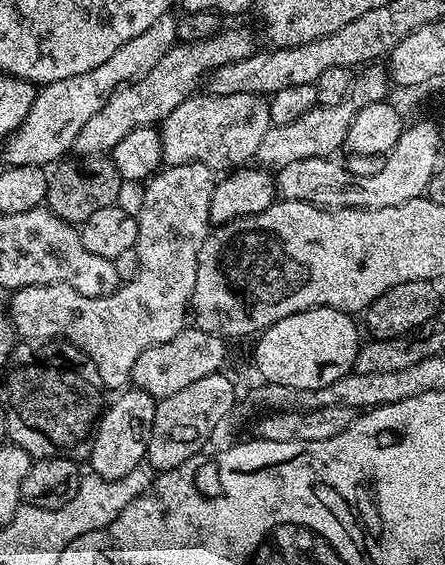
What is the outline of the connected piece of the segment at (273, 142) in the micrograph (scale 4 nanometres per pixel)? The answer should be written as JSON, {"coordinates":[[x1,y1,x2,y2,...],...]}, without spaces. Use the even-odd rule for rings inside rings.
{"coordinates":[[380,64,365,65,356,74,356,83,343,101,335,102,332,106,315,106,306,112,306,116,302,116,302,120,294,120,294,124,269,126,266,136,262,136,262,141,258,143,255,161,269,171,279,172,286,164,294,164,294,160,333,157,337,153,335,150,347,143,354,116,358,116,358,112,370,104,385,101,389,91,390,75,387,69]]}

